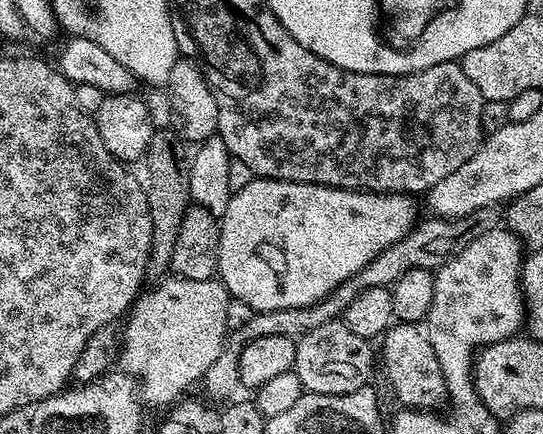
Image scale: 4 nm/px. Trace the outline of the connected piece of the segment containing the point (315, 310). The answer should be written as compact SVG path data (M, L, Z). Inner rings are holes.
M495 206L474 210L472 214L449 220L427 219L421 219L416 227L411 228L398 242L386 246L386 250L382 250L382 254L378 254L378 258L366 262L366 266L362 266L362 270L358 270L358 274L354 274L354 278L346 278L346 282L342 282L342 286L338 286L333 292L326 294L326 298L322 298L310 306L253 312L250 322L246 322L246 326L242 326L242 330L229 331L222 354L218 354L218 359L210 365L210 370L206 370L202 381L202 389L204 388L205 392L203 395L209 401L224 400L223 402L231 401L235 397L232 395L235 394L236 388L241 387L238 358L244 347L254 338L262 338L266 334L278 334L282 338L296 340L310 334L310 330L314 330L314 326L326 326L326 322L341 319L346 306L350 306L350 302L354 302L354 298L358 298L358 294L362 294L362 290L388 288L395 280L402 278L402 274L406 274L406 270L411 268L435 270L443 266L450 258L462 254L462 250L466 250L466 246L470 246L470 242L474 242L474 238L482 238L482 234L486 234L491 228L495 228L501 223L502 212L499 207Z

